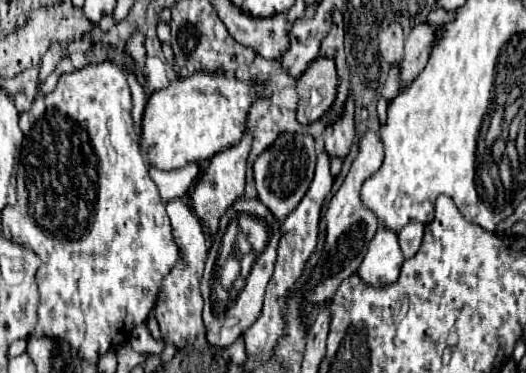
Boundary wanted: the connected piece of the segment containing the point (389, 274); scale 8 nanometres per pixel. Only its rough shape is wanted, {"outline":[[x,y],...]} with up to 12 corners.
{"outline":[[378,227],[358,277],[370,287],[398,279],[396,233]]}

